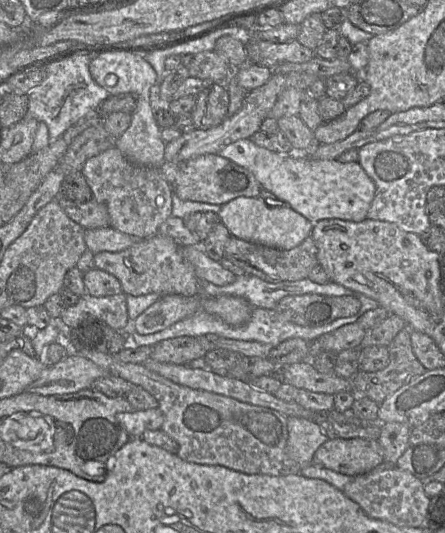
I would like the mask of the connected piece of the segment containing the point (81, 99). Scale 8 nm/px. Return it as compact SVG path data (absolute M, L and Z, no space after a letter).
M77 53L67 59L50 64L46 68L46 77L26 94L29 108L25 116L31 116L48 127L50 142L55 141L71 125L88 113L96 112L109 92L99 86L89 72L89 64L99 53Z

